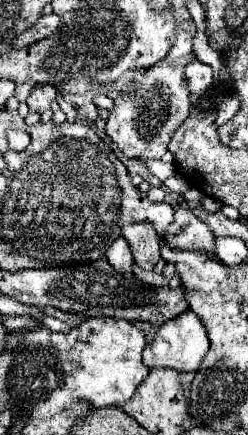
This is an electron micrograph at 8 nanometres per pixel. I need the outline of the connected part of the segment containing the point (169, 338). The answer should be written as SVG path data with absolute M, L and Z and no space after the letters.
M189 309L189 313L183 313L183 317L175 317L173 321L163 323L153 341L143 349L143 363L145 367L169 367L177 373L197 373L201 369L201 361L209 349L209 339L205 333L205 327L201 325L201 319Z

